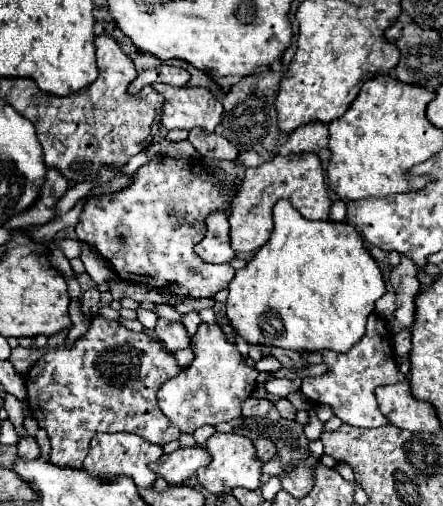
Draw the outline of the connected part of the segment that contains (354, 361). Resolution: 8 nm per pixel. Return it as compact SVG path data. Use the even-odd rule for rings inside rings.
M371 314L371 326L367 326L367 332L365 336L345 354L335 354L335 352L329 352L325 350L323 352L323 360L325 364L329 364L329 372L323 374L323 376L315 376L315 378L303 378L303 384L301 384L301 392L315 404L327 404L333 408L335 416L339 416L345 424L349 426L357 426L357 428L377 428L377 426L383 426L387 424L387 418L381 414L379 406L377 406L377 398L375 398L375 388L381 386L381 384L397 384L403 378L403 374L399 372L397 368L397 358L395 358L395 352L391 348L391 334L383 322L383 318L379 318L377 314Z

